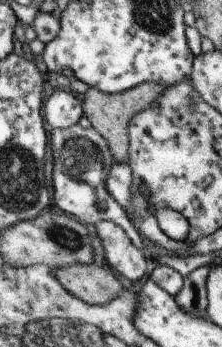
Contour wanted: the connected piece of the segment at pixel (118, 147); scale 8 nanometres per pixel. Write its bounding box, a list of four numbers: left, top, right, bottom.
[82,82,165,164]

